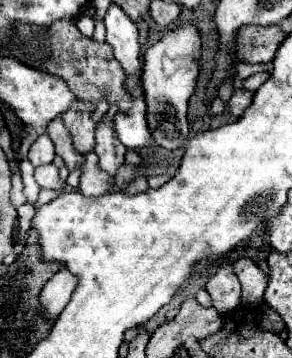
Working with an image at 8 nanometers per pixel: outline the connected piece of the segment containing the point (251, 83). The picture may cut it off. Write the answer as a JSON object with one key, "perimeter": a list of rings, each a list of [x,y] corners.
{"perimeter":[[[260,72],[260,74],[254,74],[254,76],[250,76],[250,78],[246,78],[244,82],[242,82],[242,88],[244,90],[250,90],[250,92],[256,92],[258,88],[260,88],[260,84],[264,84],[266,80],[268,80],[268,72]]]}

